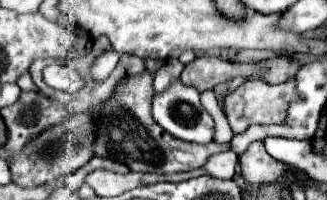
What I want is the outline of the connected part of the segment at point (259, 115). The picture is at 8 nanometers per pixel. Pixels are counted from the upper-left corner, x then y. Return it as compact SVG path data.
M295 77L291 81L279 83L279 85L269 85L269 83L259 81L259 79L247 79L241 87L237 87L231 95L225 97L223 111L229 119L233 133L245 133L247 127L251 127L255 123L281 125L285 121L287 109L291 105L291 101L295 101L295 97L299 97L299 93L295 93Z

